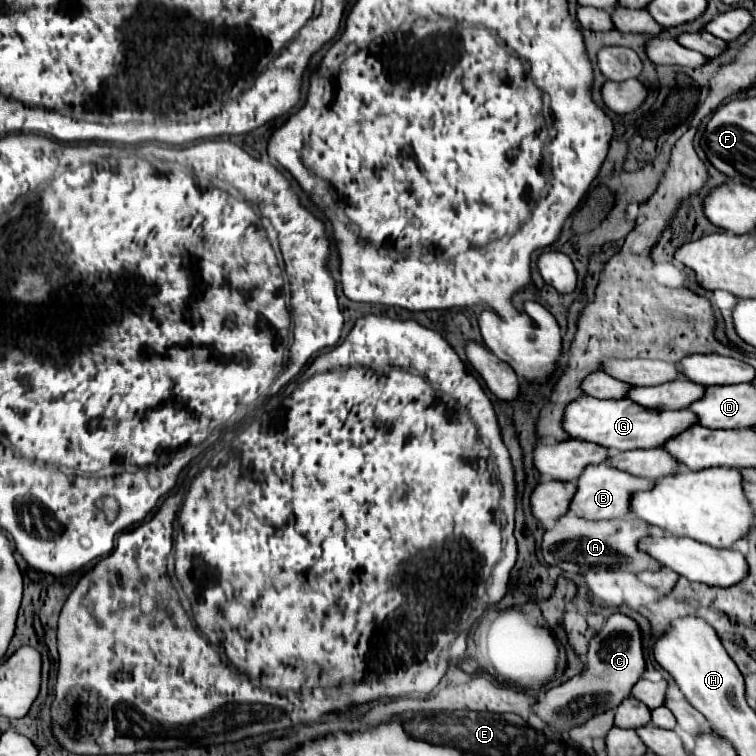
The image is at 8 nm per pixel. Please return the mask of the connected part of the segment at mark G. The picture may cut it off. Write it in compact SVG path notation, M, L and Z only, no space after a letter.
M584 395L572 401L566 407L566 415L564 415L564 429L570 433L570 437L574 439L580 437L584 441L592 441L616 451L656 449L664 445L668 439L680 435L680 431L688 431L696 423L698 423L698 417L690 409L656 411L656 409L638 407L638 403L630 399L616 401L616 399L596 399L590 395Z

